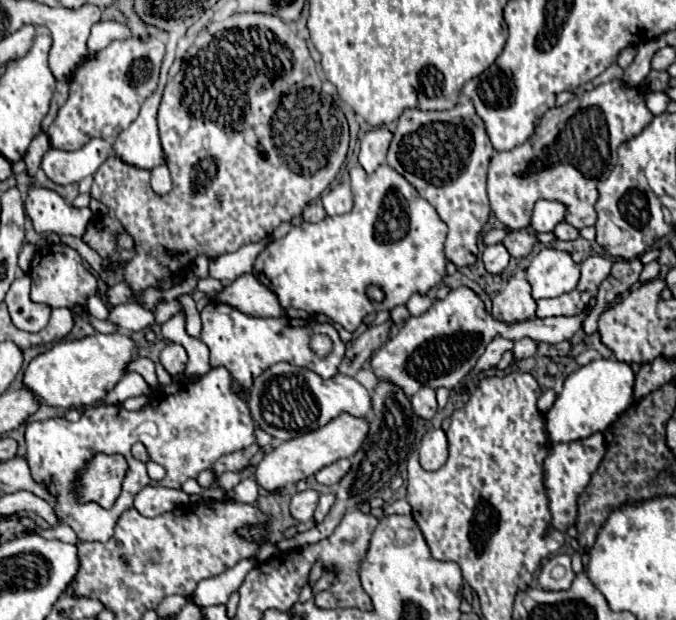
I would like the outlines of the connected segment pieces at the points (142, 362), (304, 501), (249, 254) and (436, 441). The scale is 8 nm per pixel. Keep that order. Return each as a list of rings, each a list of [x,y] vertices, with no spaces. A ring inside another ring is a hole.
[[[134,356],[132,364],[128,364],[128,372],[138,372],[140,376],[144,376],[144,380],[150,384],[152,390],[156,390],[160,386],[158,378],[156,378],[156,372],[154,372],[154,362],[148,360],[148,358]]]
[[[302,490],[298,492],[292,502],[290,502],[290,512],[292,512],[292,518],[296,518],[298,522],[308,522],[312,520],[312,514],[316,510],[316,504],[318,504],[318,492],[316,490]]]
[[[264,240],[256,242],[256,244],[246,244],[244,248],[238,248],[236,252],[230,252],[230,254],[224,254],[224,256],[218,256],[218,258],[210,260],[210,266],[208,266],[210,278],[232,282],[238,276],[242,276],[246,272],[252,272],[254,260],[264,246],[266,246]]]
[[[442,428],[428,430],[419,448],[419,462],[424,470],[438,470],[448,460],[448,440]]]

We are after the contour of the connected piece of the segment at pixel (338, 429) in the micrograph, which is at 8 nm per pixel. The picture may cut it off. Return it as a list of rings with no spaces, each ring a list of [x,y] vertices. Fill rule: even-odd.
[[[340,414],[338,418],[330,420],[324,428],[306,432],[298,438],[286,440],[280,446],[276,446],[272,452],[268,452],[262,462],[256,466],[256,482],[268,492],[274,492],[286,484],[296,484],[300,480],[306,480],[308,476],[316,474],[320,468],[330,466],[332,462],[340,458],[350,458],[358,452],[364,436],[368,434],[368,422],[362,418],[354,418],[350,414]]]

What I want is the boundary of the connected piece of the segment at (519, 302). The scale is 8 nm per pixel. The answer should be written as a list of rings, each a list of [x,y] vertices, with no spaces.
[[[512,276],[506,288],[492,298],[492,316],[500,322],[514,324],[534,318],[536,300],[530,296],[530,284],[522,276]]]

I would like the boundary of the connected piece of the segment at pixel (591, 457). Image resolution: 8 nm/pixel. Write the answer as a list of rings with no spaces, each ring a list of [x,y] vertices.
[[[600,432],[582,440],[568,442],[568,444],[552,444],[550,454],[544,462],[544,484],[546,484],[546,492],[550,500],[554,530],[566,532],[570,526],[574,526],[576,516],[578,516],[576,500],[580,492],[586,488],[590,476],[596,472],[600,460],[602,460],[602,434]]]

